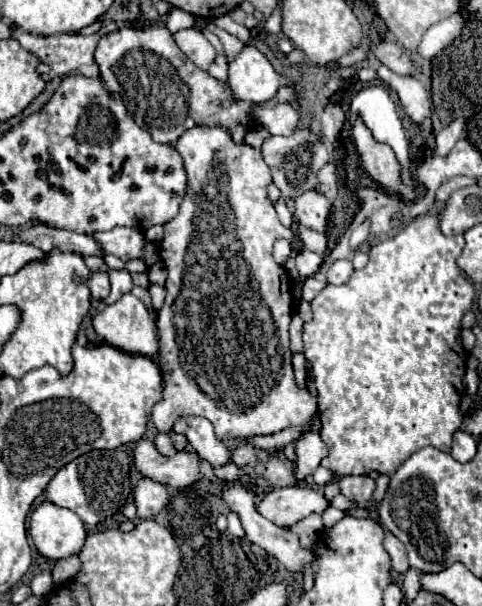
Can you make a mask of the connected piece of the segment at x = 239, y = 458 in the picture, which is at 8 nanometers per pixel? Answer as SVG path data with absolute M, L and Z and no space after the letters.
M242 445L242 447L238 447L238 449L232 453L232 461L234 461L238 467L246 467L246 465L256 463L256 453L254 453L252 447Z

